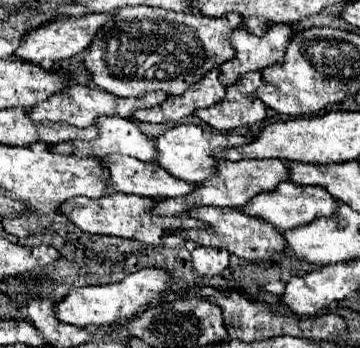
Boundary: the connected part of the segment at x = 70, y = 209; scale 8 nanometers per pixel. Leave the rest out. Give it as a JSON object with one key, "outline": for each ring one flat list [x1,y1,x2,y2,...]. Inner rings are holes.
{"outline":[[113,193,113,195,99,197,99,199,73,197,73,199,65,201,59,211,61,211,61,215,65,215,71,223,75,223,85,233,125,237,125,239,135,239,135,241,147,243,147,245,161,245,161,237,165,233,169,233,171,229,203,229,205,227,205,223,201,223,197,219,191,219,189,215,179,215,179,217,153,215,149,211,151,205,155,205,155,199]]}

